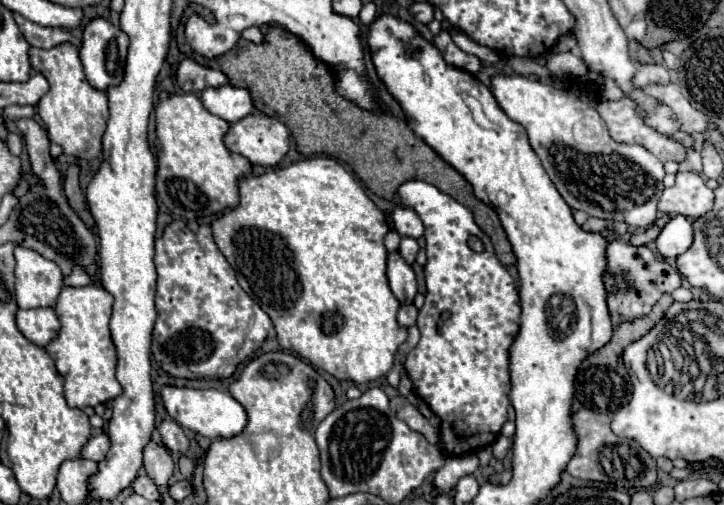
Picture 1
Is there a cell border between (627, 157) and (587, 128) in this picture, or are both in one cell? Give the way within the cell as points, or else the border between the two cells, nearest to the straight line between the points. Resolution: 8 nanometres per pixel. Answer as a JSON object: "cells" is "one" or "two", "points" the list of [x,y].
{"cells":"one","points":[[628,155]]}

